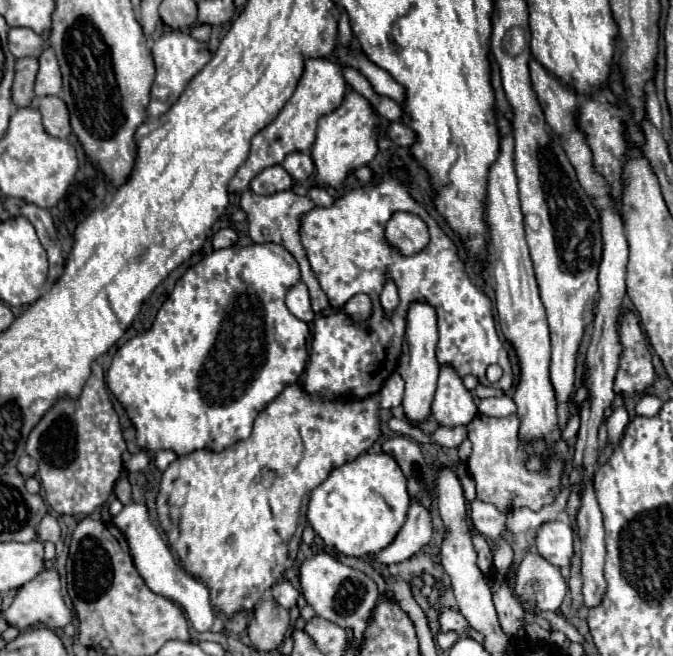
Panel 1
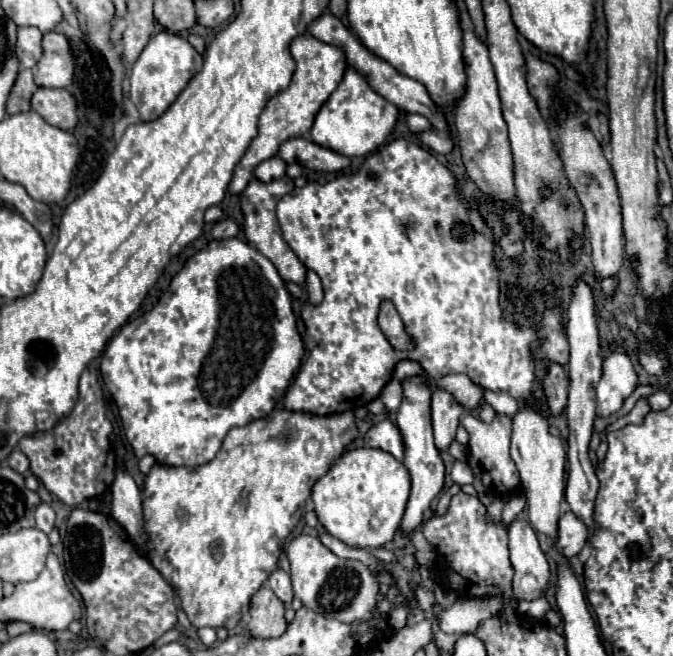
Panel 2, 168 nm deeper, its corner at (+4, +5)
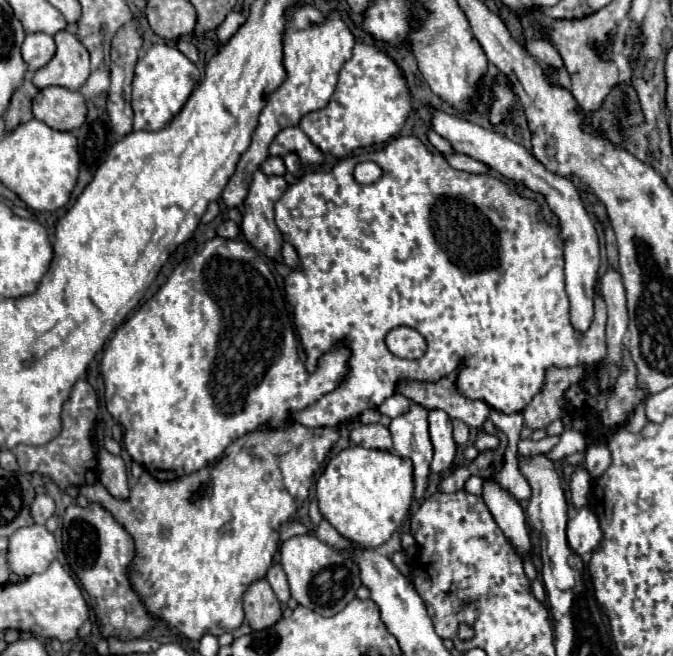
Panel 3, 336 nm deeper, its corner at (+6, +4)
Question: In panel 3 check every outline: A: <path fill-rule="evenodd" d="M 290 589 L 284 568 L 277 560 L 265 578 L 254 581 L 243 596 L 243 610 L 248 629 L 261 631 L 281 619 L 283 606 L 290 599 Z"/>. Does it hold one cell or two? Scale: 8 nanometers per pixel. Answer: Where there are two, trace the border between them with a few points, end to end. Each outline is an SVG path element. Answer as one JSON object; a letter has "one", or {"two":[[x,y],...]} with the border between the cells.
{"A":{"two":[[264,578],[271,586],[275,597],[282,606]]}}

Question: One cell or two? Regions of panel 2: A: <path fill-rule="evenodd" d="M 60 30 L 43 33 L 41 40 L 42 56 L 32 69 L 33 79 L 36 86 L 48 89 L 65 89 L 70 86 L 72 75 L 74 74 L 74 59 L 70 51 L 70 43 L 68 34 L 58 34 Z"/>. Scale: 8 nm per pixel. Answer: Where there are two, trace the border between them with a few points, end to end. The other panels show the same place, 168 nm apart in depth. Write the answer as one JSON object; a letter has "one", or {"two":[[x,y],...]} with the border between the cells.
{"A":"one"}

